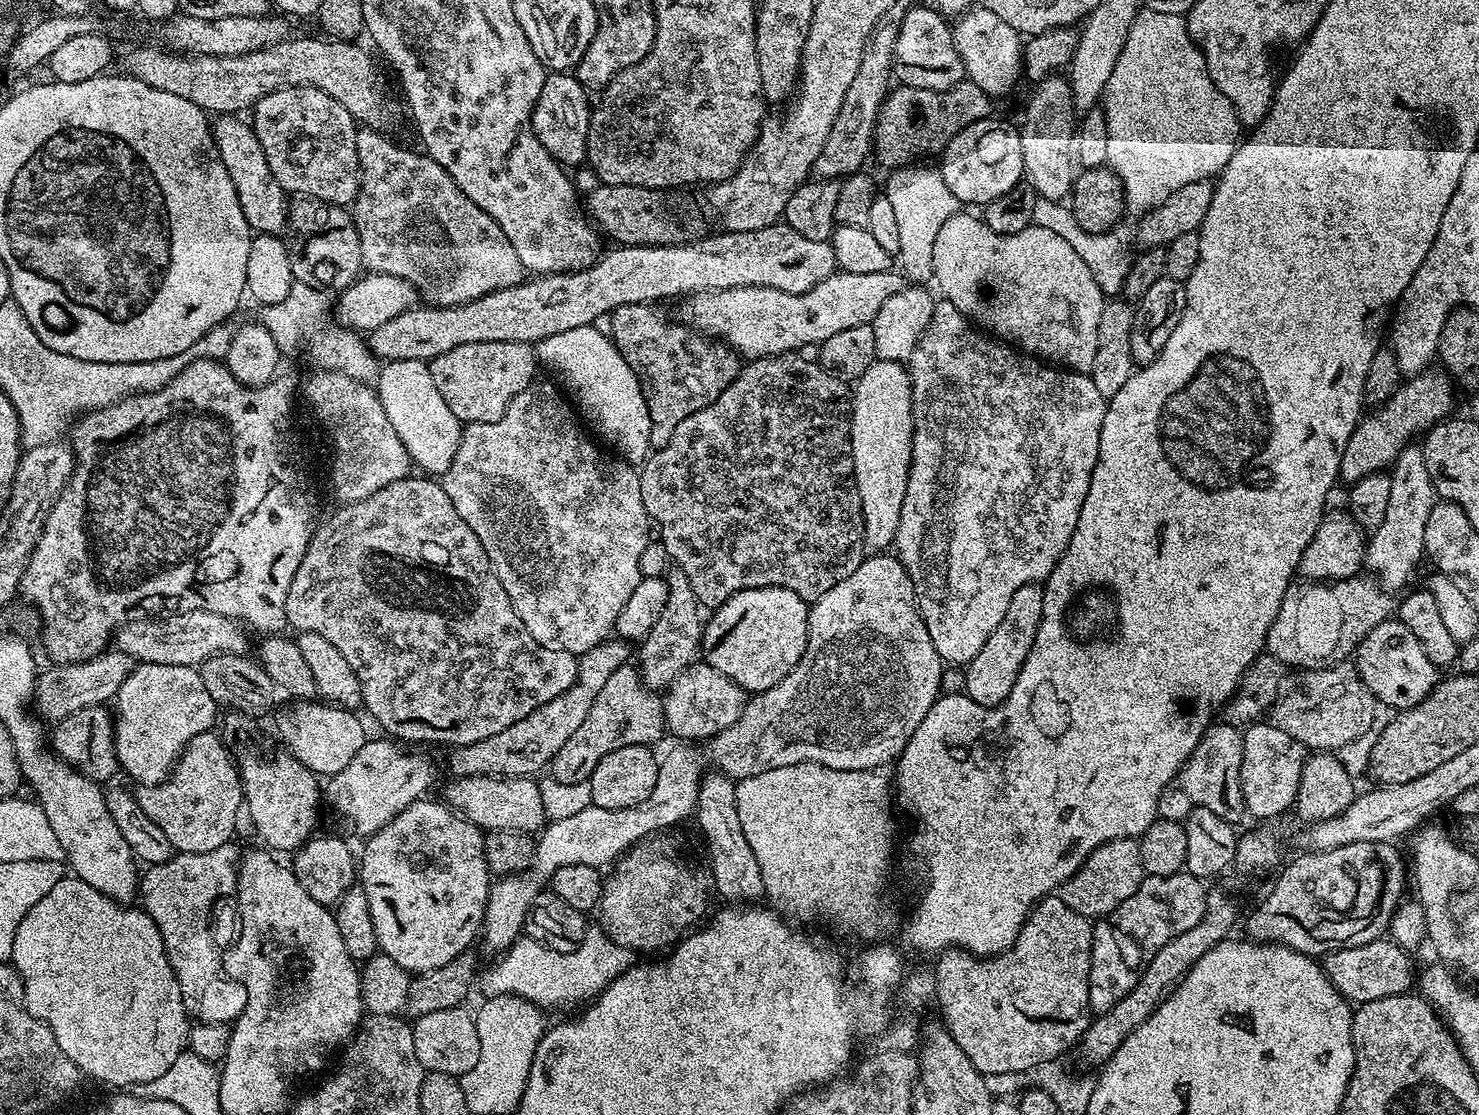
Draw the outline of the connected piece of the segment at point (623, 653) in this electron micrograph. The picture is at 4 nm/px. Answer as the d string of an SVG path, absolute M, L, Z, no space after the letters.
M609 638L598 646L586 650L577 659L578 674L576 681L558 698L550 698L538 710L526 714L522 722L514 722L514 726L506 726L502 734L494 734L490 738L468 745L457 745L450 756L450 773L453 777L461 776L526 776L535 777L535 772L543 773L551 765L553 758L566 746L566 742L574 735L574 730L586 722L586 714L590 714L590 706L594 706L594 698L602 686L606 686L606 678L614 674L614 670L625 667L629 663L629 641L623 638Z

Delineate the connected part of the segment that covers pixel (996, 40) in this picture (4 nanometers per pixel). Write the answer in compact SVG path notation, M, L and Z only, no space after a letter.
M973 6L951 25L954 46L962 58L967 79L974 82L987 96L1008 96L1022 80L1022 36L1002 22L998 14L979 6Z

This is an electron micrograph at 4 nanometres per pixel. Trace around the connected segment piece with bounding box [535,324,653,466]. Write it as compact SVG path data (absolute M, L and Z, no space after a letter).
M587 324L578 326L578 330L553 334L535 345L536 358L557 376L555 379L570 397L583 423L593 433L596 431L619 459L640 466L653 451L650 442L650 410L646 410L646 398L634 370L630 370L626 358L622 358L611 339L605 333L603 336L598 329Z

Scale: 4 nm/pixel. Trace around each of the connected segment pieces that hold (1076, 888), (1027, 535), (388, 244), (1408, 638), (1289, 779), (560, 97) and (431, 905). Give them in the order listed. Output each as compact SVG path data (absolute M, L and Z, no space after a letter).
M1118 838L1095 848L1084 865L1060 885L1058 895L1070 910L1089 918L1103 918L1138 890L1145 875L1139 843L1132 838Z
M943 298L935 301L932 320L914 346L906 367L908 377L912 379L912 465L906 482L906 498L902 498L902 518L898 518L894 548L908 577L912 579L916 606L926 622L926 630L930 630L930 642L934 642L934 650L938 650L945 665L967 666L974 654L986 646L986 638L998 630L998 622L1002 622L1002 617L1006 615L1006 606L1010 606L1014 590L1047 580L1058 558L1062 558L1078 526L1082 502L1086 502L1086 494L1090 490L1090 478L1098 462L1102 418L1108 409L1108 400L1098 391L1098 386L1094 386L1091 375L1053 366L985 334L957 310L954 302Z
M360 126L356 129L360 192L350 211L358 230L358 242L362 244L359 263L366 266L368 272L394 274L394 278L410 282L425 305L438 308L466 304L500 288L524 283L526 273L522 258L518 258L518 250L510 246L510 238L502 234L502 226L498 226L498 222L494 222L482 206L474 206L474 202L458 190L454 178L450 178L438 162L419 151L416 153L408 148L399 148L384 136L387 135L375 128Z
M1389 618L1374 626L1354 653L1356 673L1366 682L1370 694L1376 697L1381 705L1389 704L1392 710L1403 710L1418 706L1434 690L1438 682L1438 670L1426 653L1422 645L1399 618Z
M1271 722L1249 724L1243 729L1242 746L1242 798L1247 815L1257 816L1257 821L1268 822L1271 816L1280 816L1296 802L1298 786L1302 778L1302 766L1306 749L1286 730Z
M552 72L545 75L542 94L538 94L538 102L532 111L532 129L546 146L553 158L561 166L568 164L585 163L588 154L588 118L590 115L589 93L579 82L576 81L575 75L568 72Z
M428 799L415 800L410 806L406 806L406 810L402 810L402 814L398 814L390 822L386 822L386 826L382 826L382 830L367 837L363 841L364 853L359 853L358 856L358 883L366 890L366 899L370 901L370 918L374 918L374 934L378 934L378 949L383 955L394 958L394 962L398 962L398 966L402 966L402 970L406 970L410 974L438 970L438 966L446 966L446 962L458 958L458 954L469 951L473 947L472 939L476 940L481 931L490 887L490 873L484 853L485 833L477 824L470 823L466 817L452 811L447 804L439 799L436 799L437 801Z

